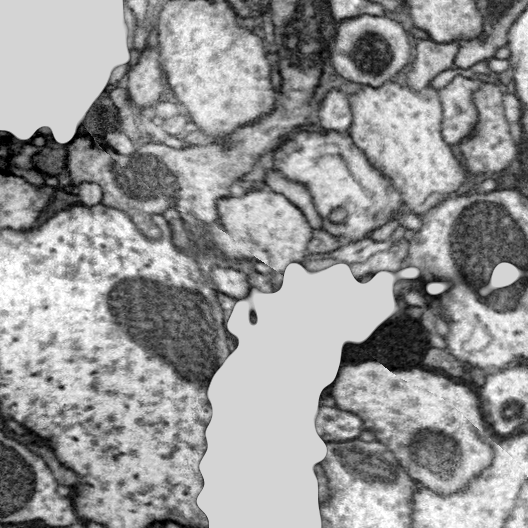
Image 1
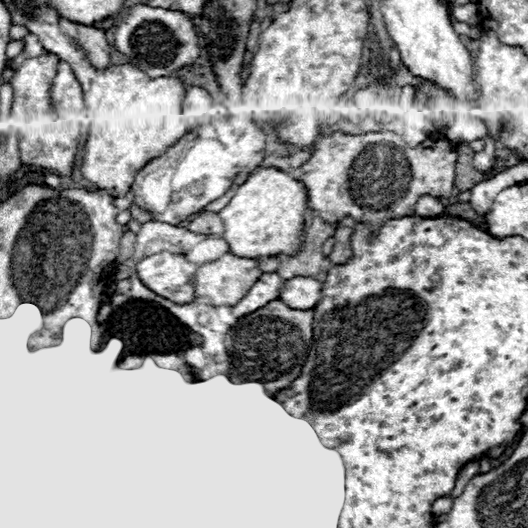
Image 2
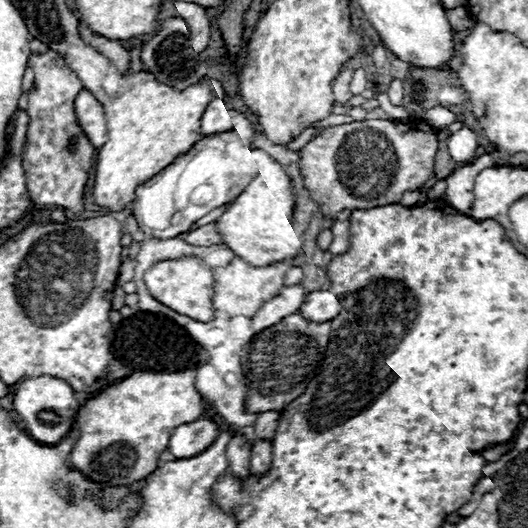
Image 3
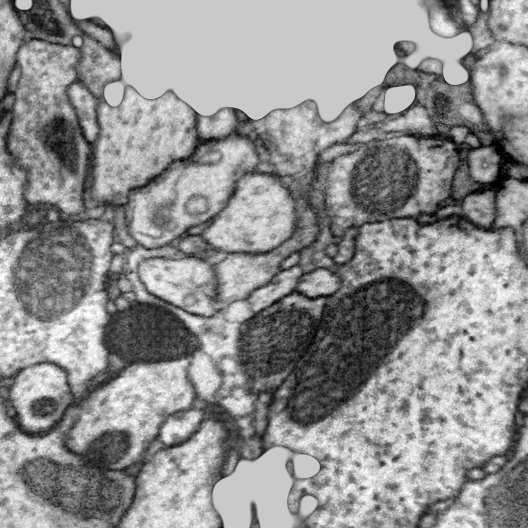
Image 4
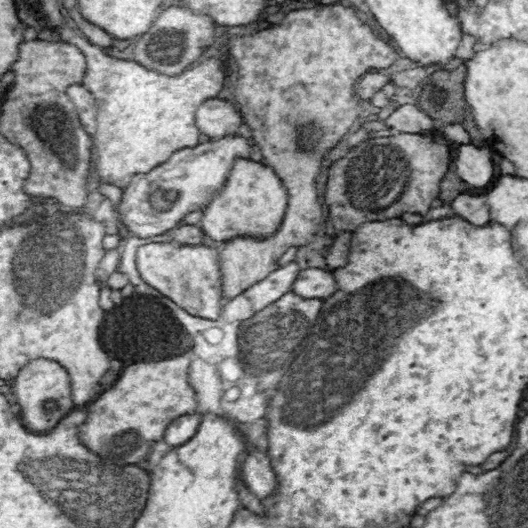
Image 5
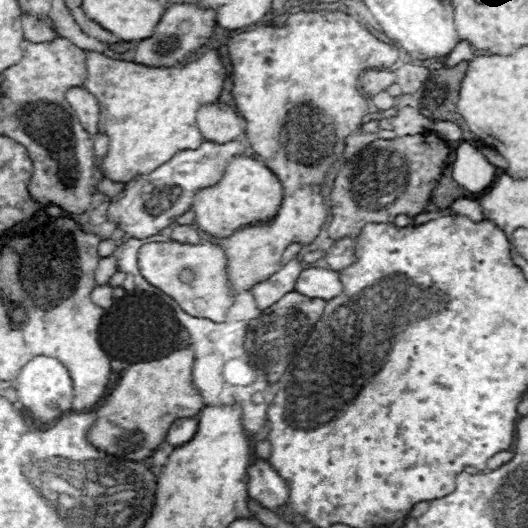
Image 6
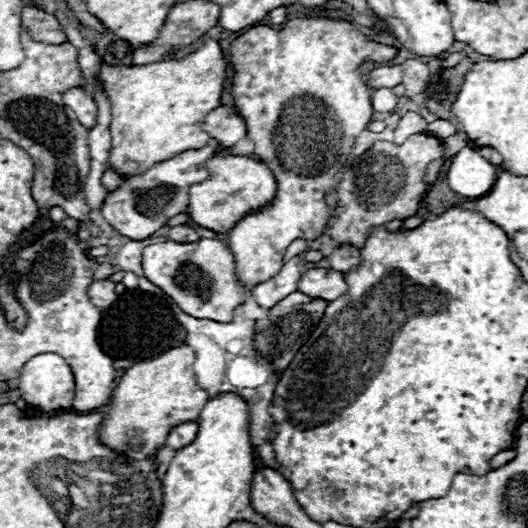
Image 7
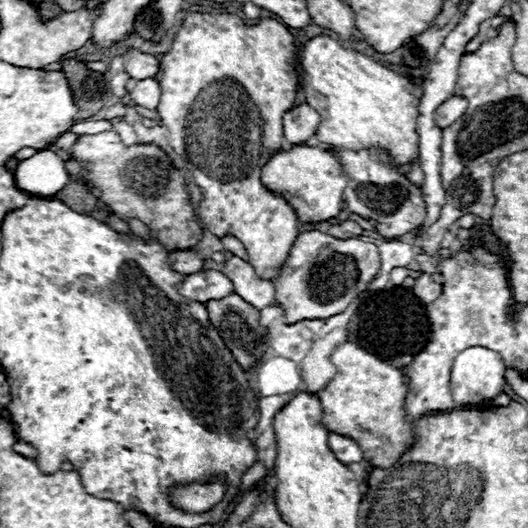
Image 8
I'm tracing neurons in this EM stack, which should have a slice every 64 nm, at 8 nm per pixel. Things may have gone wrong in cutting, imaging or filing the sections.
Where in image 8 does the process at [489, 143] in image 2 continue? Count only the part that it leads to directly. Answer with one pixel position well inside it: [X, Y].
[39, 173]

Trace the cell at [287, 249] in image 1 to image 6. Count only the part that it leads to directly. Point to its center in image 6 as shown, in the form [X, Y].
[250, 194]

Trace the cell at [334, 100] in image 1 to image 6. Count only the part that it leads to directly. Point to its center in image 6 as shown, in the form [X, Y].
[219, 123]

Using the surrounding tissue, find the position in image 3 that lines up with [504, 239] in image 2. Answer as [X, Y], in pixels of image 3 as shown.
[485, 225]

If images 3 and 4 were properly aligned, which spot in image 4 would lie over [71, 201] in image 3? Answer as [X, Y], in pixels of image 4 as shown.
[63, 195]

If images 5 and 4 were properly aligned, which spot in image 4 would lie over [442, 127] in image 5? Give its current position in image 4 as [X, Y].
[448, 132]

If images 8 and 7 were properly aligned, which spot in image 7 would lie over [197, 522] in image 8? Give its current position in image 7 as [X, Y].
[334, 516]

